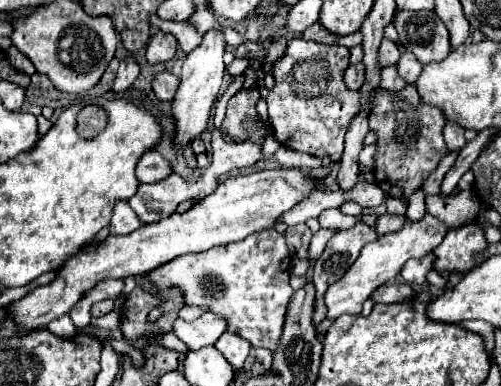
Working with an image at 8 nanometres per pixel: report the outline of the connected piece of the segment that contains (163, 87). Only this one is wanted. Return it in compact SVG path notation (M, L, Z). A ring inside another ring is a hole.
M159 72L155 78L153 78L153 92L159 100L173 100L173 94L179 86L179 80L177 76L173 76L171 72Z

